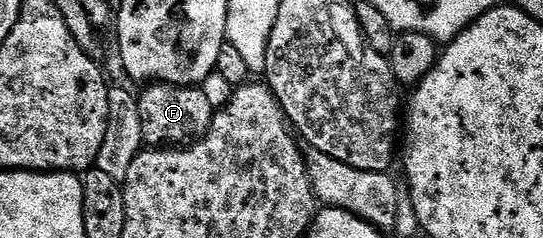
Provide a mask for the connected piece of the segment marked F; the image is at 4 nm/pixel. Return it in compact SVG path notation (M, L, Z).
M150 82L143 92L137 93L142 138L150 146L185 146L195 140L201 140L210 128L215 114L212 102L202 92L201 87L185 84L164 84Z

